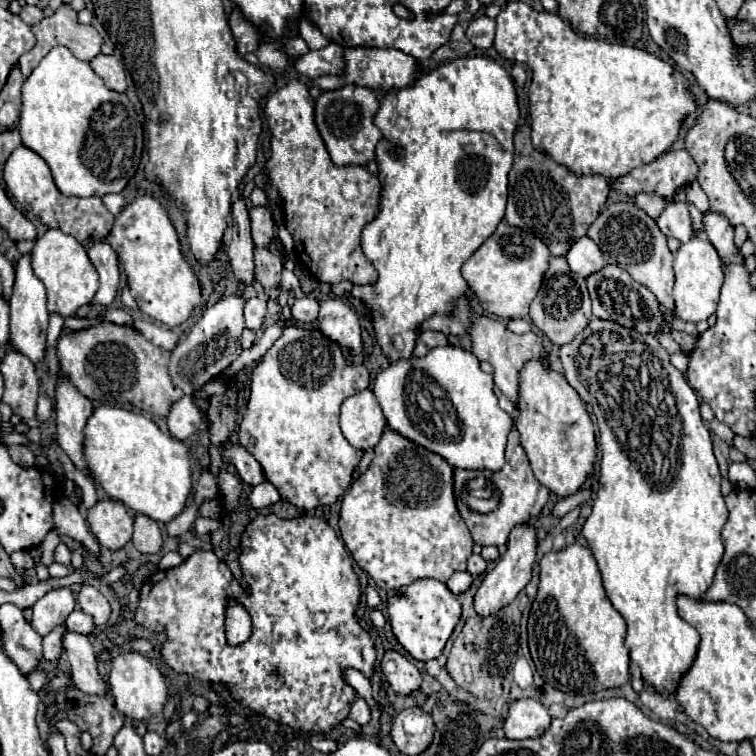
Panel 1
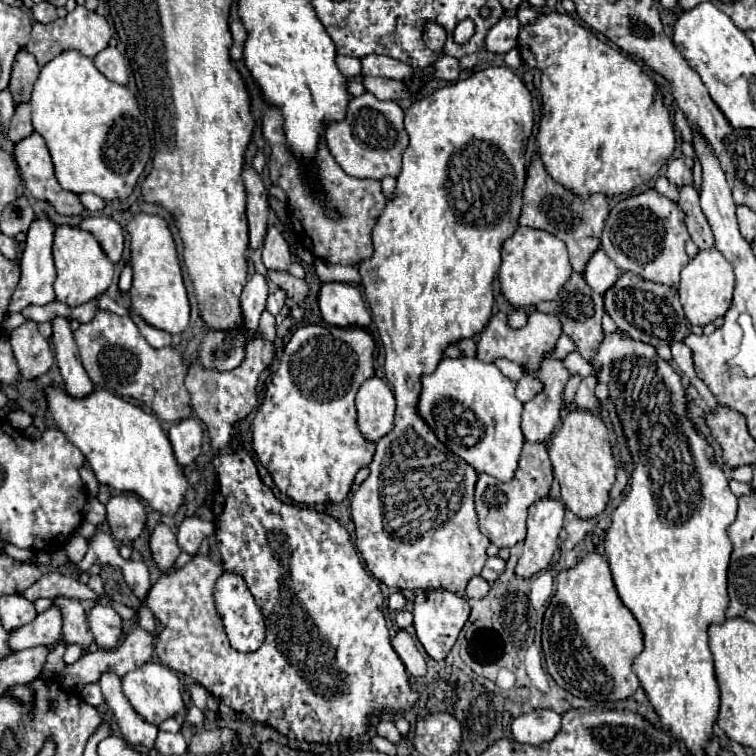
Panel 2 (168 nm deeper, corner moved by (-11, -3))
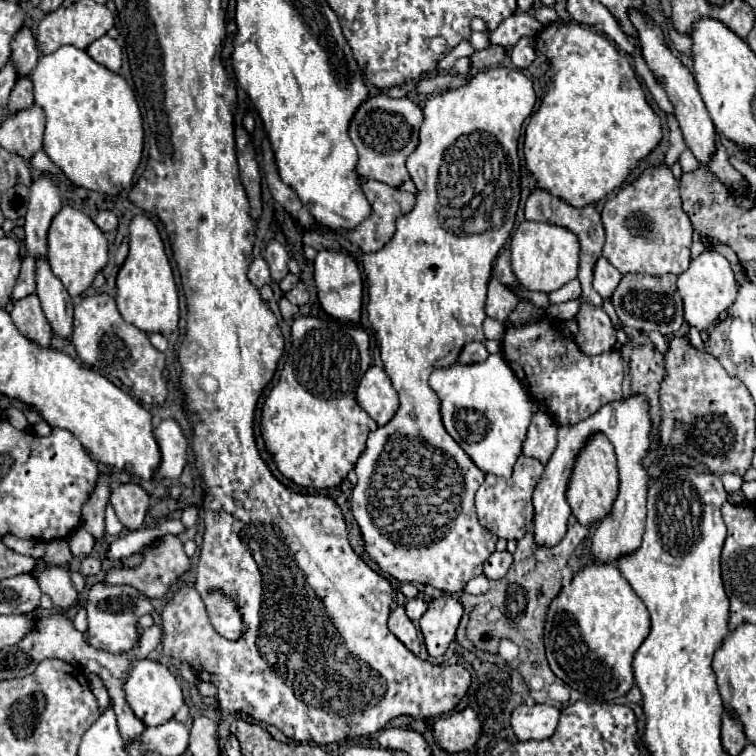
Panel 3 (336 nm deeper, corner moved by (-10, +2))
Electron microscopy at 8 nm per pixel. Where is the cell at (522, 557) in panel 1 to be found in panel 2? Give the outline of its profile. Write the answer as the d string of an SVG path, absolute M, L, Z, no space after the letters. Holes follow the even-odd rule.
M555 497L537 499L529 507L527 537L515 573L523 579L549 567L555 549L559 547L559 533L563 529L565 505Z

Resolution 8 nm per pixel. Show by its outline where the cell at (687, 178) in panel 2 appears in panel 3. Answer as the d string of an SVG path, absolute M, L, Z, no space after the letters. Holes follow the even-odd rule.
M688 148L682 152L682 156L680 156L678 162L680 162L680 166L682 166L684 172L694 172L698 168L698 160L694 158L694 154Z

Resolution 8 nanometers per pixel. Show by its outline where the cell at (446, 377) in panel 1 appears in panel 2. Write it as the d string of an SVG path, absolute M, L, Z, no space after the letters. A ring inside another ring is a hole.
M445 357L431 375L421 379L421 385L419 413L435 435L477 473L511 481L525 443L521 433L523 403L515 397L515 383L493 363L483 363L477 357Z

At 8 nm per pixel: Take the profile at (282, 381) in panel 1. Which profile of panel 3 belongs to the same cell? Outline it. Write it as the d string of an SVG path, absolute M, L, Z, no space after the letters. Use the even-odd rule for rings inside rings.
M294 318L292 346L278 384L264 400L260 432L276 468L296 486L318 490L340 486L366 450L366 438L378 426L356 404L354 394L370 364L366 330L342 320Z

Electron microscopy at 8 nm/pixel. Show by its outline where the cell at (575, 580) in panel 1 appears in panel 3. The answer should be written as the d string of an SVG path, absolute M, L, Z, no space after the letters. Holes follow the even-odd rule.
M594 562L582 566L570 584L556 594L544 630L552 672L572 690L592 700L610 702L634 686L632 658L650 634L650 616L614 562Z

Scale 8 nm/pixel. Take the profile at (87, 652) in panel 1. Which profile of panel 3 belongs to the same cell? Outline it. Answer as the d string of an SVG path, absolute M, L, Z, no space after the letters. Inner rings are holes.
M46 566L36 572L38 584L44 594L48 594L58 610L70 610L78 604L78 592L70 580L70 570L66 566Z

